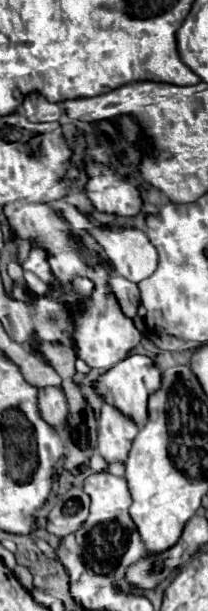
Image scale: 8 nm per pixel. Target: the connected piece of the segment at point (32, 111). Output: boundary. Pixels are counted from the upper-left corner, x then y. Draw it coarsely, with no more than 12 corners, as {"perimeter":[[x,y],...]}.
{"perimeter":[[39,93],[27,95],[21,109],[29,121],[59,121],[59,103]]}

